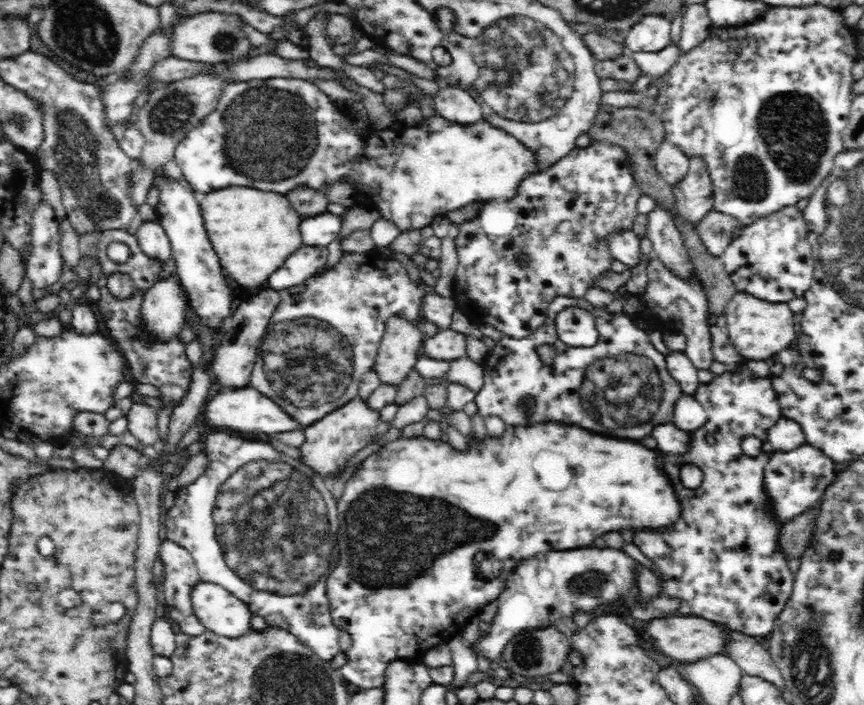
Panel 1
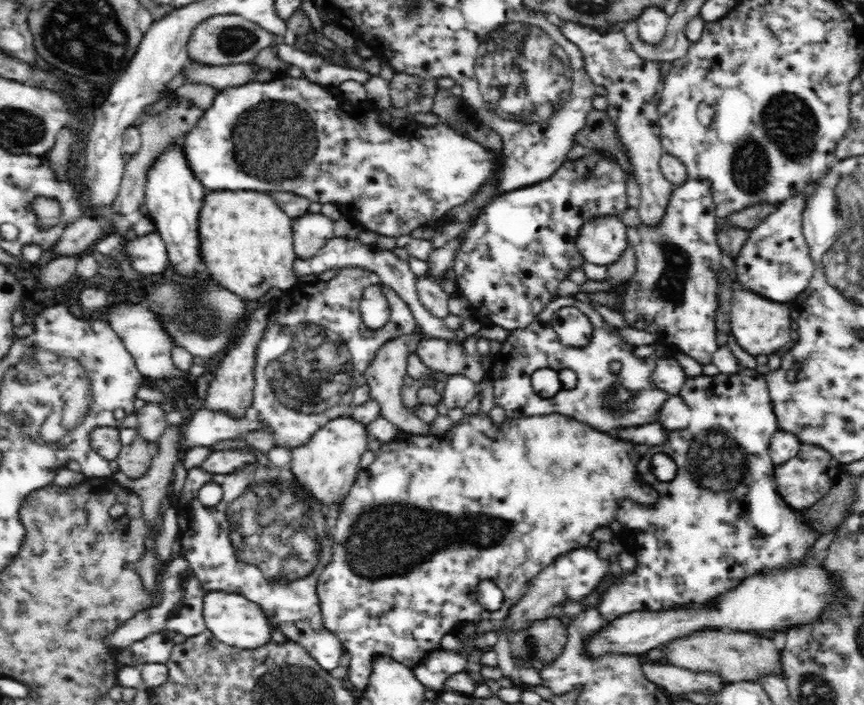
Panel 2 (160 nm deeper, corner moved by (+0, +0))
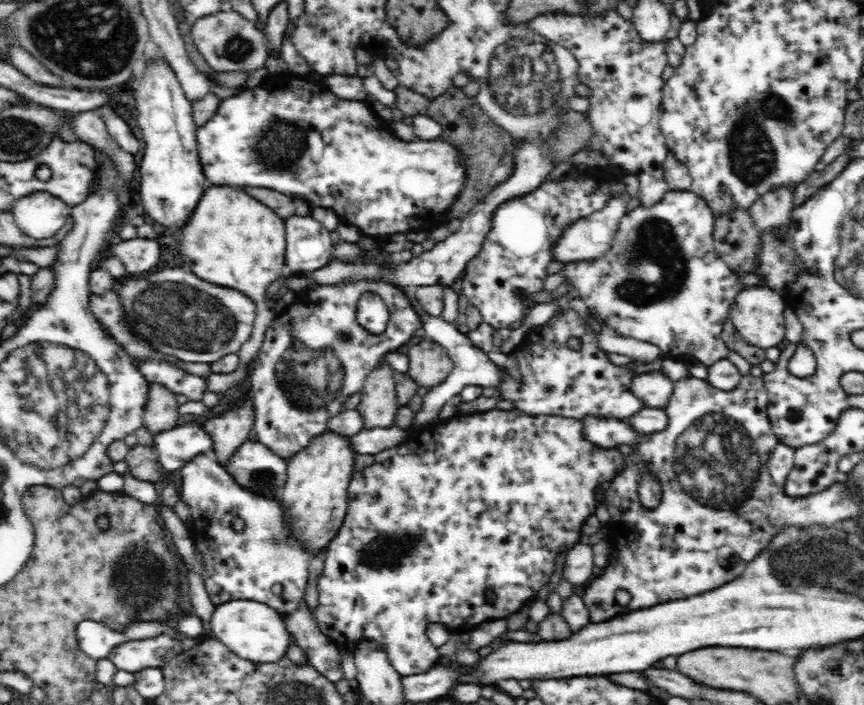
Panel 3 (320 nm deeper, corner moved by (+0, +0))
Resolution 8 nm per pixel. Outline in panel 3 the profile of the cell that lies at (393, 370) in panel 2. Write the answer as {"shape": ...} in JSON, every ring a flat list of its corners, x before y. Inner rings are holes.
{"shape":[[384,364,378,370,370,371,360,393,356,410,363,417,363,430,392,427,400,405,392,380,392,367]]}

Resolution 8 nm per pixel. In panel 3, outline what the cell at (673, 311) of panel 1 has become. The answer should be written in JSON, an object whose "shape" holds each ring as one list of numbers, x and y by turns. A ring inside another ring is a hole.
{"shape":[[669,190,656,204,652,206,643,206,643,204,640,204,620,218,618,230,616,230,613,236,613,242,602,258,564,263,564,266,560,270,560,274,563,276,563,282,566,281,566,283,570,283,570,285,572,285,570,289,576,289,578,299,584,301,586,307,588,307,592,315,594,315,594,319,596,319,602,327,612,327,612,329,623,338,634,338,635,340,639,340,639,342,654,344,666,357,675,357,684,360,692,357,692,360,700,361,702,364,710,366,717,360,728,358,730,350,726,347,726,344,721,338,723,331,722,326,724,322,729,320,730,310,734,305,735,298,742,290,746,289,741,281,741,274,734,272,715,251,713,243,714,220,716,220,716,216,714,216,712,209,710,209,708,203,706,203,700,195,694,193,692,190]]}

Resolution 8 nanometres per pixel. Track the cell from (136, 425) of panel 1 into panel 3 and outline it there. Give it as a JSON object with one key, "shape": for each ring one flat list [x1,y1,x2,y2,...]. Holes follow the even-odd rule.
{"shape":[[149,383,147,403,143,413,143,426,156,434,172,430,183,423,176,394,163,384]]}

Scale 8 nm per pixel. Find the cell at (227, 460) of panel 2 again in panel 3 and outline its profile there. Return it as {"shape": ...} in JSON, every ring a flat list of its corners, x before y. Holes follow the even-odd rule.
{"shape":[[249,438,229,458,225,470,244,489,258,497,275,499,287,481,287,459]]}

